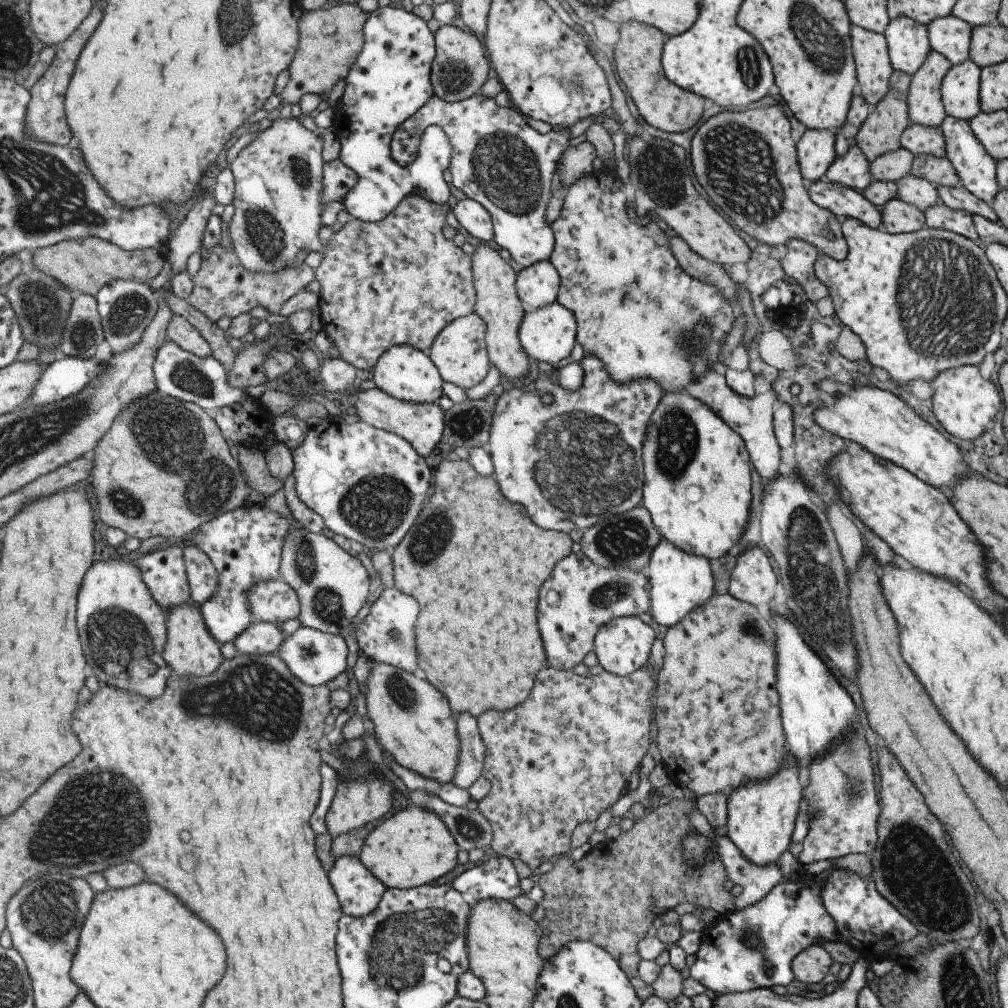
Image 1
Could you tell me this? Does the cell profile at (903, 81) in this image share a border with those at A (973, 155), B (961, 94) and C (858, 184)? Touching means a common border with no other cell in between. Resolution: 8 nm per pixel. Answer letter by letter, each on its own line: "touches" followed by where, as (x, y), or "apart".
A: apart
B: apart
C: touches (861, 152)

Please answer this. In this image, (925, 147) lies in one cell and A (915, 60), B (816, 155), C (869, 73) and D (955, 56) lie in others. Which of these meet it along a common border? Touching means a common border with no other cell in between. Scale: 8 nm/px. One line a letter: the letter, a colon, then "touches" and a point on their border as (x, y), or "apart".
A: apart
B: apart
C: apart
D: apart

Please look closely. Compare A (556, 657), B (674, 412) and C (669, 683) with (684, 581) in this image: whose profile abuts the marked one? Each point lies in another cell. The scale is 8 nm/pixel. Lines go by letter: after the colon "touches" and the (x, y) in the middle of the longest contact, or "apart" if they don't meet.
A: touches (648, 601)
B: touches (683, 549)
C: touches (687, 612)

